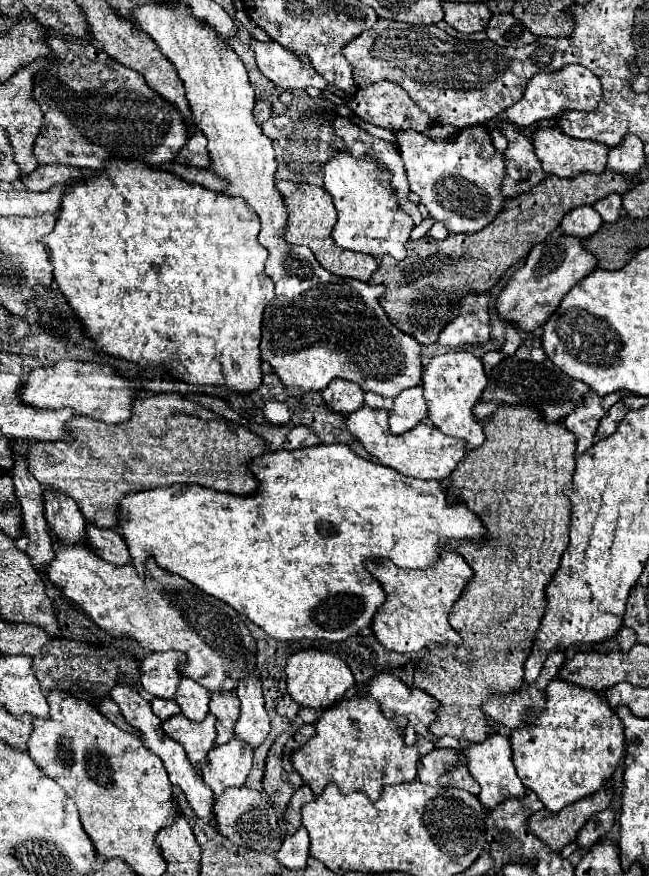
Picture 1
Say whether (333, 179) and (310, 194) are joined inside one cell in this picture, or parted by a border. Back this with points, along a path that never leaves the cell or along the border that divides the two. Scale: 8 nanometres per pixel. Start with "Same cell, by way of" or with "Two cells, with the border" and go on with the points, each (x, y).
Two cells, with the border (323, 186), (332, 196), (334, 207), (337, 211), (337, 223), (332, 231), (332, 237), (336, 245), (348, 251), (365, 254)

